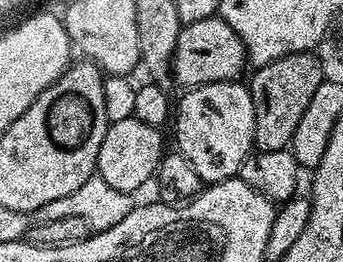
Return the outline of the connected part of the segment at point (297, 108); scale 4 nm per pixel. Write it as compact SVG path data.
M315 52L306 54L287 54L254 71L249 89L253 96L255 113L255 150L277 152L290 147L293 132L297 132L297 123L305 113L305 107L313 92L324 82L321 60Z

